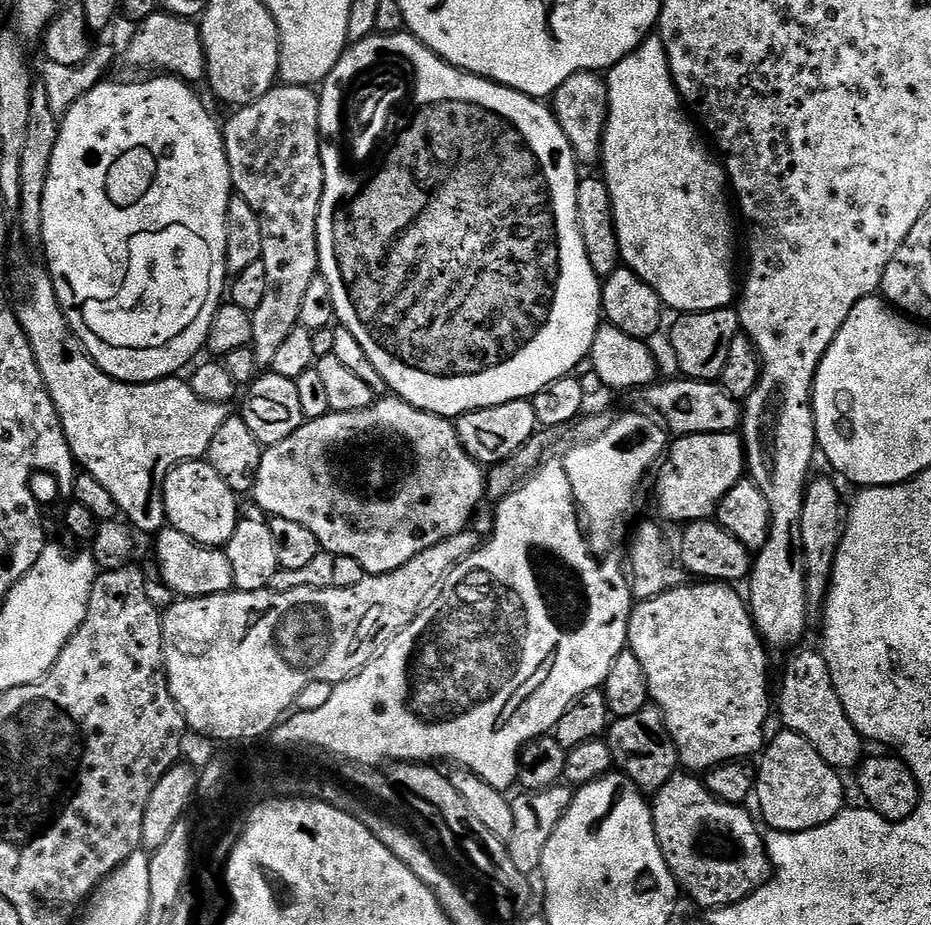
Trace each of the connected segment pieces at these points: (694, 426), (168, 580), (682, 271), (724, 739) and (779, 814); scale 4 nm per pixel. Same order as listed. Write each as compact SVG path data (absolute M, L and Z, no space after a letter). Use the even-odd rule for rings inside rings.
M679 379L668 380L665 384L657 382L639 393L641 402L645 404L643 407L659 417L673 437L720 438L725 434L735 433L741 427L741 401L730 398L730 394L726 394L720 383L711 380Z
M165 526L154 536L154 560L160 567L159 579L177 597L191 598L193 596L213 596L223 592L233 591L234 570L230 570L230 558L224 548L207 548L174 530Z
M659 35L649 36L630 55L622 58L622 62L618 62L614 67L607 69L606 83L608 85L608 120L604 123L604 141L600 147L600 160L602 165L604 164L602 179L610 190L610 202L614 210L614 226L616 227L616 237L618 238L623 267L629 268L634 274L638 274L638 278L642 278L642 282L646 282L656 291L660 303L664 305L665 309L672 311L673 308L676 314L709 312L710 310L729 307L738 292L738 280L736 284L736 276L732 273L732 255L736 252L732 243L736 240L736 228L732 225L734 208L730 203L730 185L723 163L715 155L712 155L713 157L708 156L709 145L707 143L704 145L700 141L701 133L698 131L697 125L690 119L689 113L681 101L680 91L672 80L666 46L660 41Z
M696 582L691 586L675 588L661 596L655 596L649 600L639 601L632 609L632 617L628 623L628 648L642 662L642 670L646 674L648 683L648 695L651 703L659 708L664 716L664 725L668 727L670 738L676 747L676 754L681 765L684 764L689 773L703 774L711 768L717 768L719 764L729 764L731 760L743 761L745 758L755 757L765 747L764 723L768 720L768 704L770 708L770 696L768 700L768 656L766 645L760 639L755 624L752 623L752 614L746 603L745 597L735 592L735 587L724 582Z
M780 730L776 737L767 741L762 755L759 757L760 768L755 769L756 786L754 789L754 800L760 803L759 815L764 815L763 823L773 832L805 832L814 830L826 822L830 822L835 816L841 815L844 808L844 784L840 781L841 773L835 768L831 768L798 734L787 730Z

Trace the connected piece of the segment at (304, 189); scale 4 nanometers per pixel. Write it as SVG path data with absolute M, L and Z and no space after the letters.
M284 84L269 90L265 96L255 100L253 104L246 104L235 109L236 112L228 121L223 121L222 131L224 133L224 149L226 150L226 158L230 166L230 178L232 179L232 187L235 195L240 196L246 202L250 202L250 210L254 210L254 214L258 214L258 222L262 226L262 238L258 242L258 259L266 266L266 278L268 285L266 286L266 298L262 298L262 306L258 306L258 310L251 312L252 325L254 326L254 334L252 335L251 349L256 355L257 365L271 366L278 350L286 342L286 338L290 338L290 334L296 328L300 327L300 315L302 314L302 301L306 295L306 289L309 288L310 282L314 282L314 278L320 271L320 259L318 258L318 214L320 213L320 204L324 200L324 166L325 157L322 158L322 149L320 147L320 114L322 111L322 100L319 95L316 96L311 87L302 84Z

